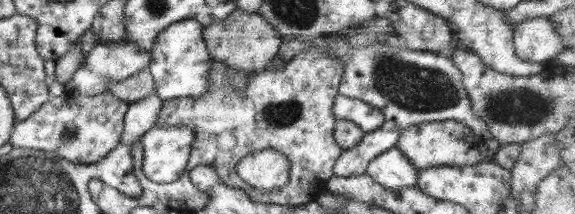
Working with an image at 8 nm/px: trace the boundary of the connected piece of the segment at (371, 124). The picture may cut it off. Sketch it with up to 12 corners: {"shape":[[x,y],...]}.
{"shape":[[338,94],[337,120],[358,125],[365,133],[385,120],[380,108],[359,98]]}

